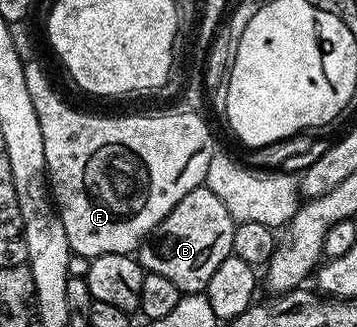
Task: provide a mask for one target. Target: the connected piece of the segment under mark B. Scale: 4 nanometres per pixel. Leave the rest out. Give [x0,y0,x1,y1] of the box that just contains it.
[137,185,236,293]

